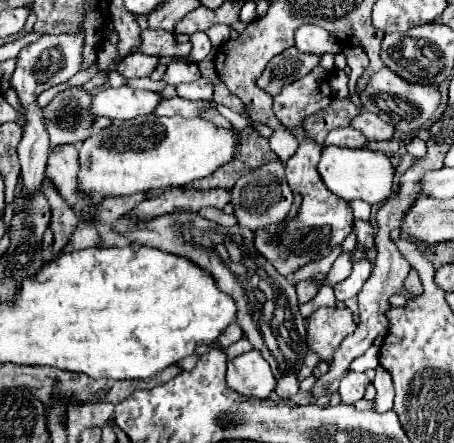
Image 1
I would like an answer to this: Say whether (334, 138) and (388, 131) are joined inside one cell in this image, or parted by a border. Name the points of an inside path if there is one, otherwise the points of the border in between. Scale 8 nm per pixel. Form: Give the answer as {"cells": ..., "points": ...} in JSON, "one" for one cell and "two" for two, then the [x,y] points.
{"cells":"two","points":[[351,125],[353,128],[355,128],[355,130],[358,130],[363,136],[365,136],[365,138],[368,141]]}

